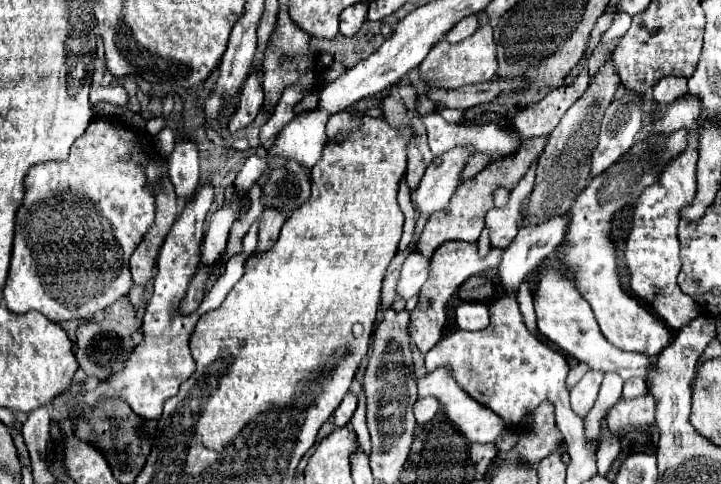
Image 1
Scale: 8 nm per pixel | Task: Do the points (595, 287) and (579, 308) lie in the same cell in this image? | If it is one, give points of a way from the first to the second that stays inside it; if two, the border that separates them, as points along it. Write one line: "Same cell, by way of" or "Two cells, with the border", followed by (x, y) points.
Two cells, with the border (569, 276), (576, 290), (582, 294), (592, 307), (602, 336), (612, 346), (624, 352), (645, 354)

